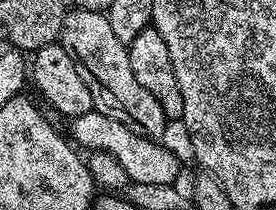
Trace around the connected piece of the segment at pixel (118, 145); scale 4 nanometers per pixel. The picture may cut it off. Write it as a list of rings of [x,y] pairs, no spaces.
[[[94,111],[74,118],[70,125],[69,137],[76,146],[84,145],[84,150],[87,151],[97,149],[109,151],[109,155],[113,155],[113,159],[117,159],[117,163],[121,163],[125,175],[131,181],[169,185],[176,180],[174,177],[179,173],[179,161],[165,146],[159,145],[163,143],[158,140],[129,131],[129,127],[125,127],[125,123],[121,123],[104,113]]]

